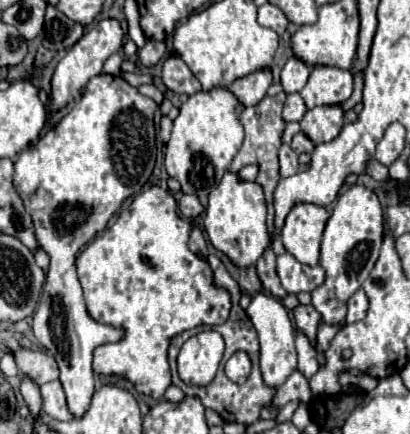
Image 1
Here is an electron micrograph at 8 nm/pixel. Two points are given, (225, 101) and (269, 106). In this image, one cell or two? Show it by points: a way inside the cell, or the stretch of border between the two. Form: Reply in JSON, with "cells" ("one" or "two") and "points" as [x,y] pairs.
{"cells":"two","points":[[229,170],[236,153],[240,150],[245,135],[239,118],[240,107]]}

